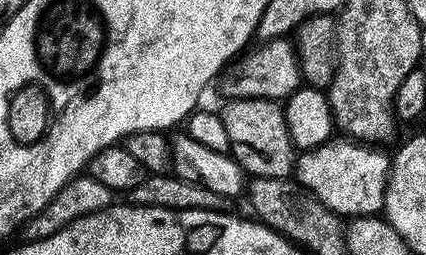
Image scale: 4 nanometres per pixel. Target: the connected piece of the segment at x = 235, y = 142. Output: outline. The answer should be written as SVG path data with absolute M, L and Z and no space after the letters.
M234 97L221 104L219 115L230 139L228 153L239 163L245 174L285 179L293 176L298 150L290 139L281 102L268 101L265 97Z

